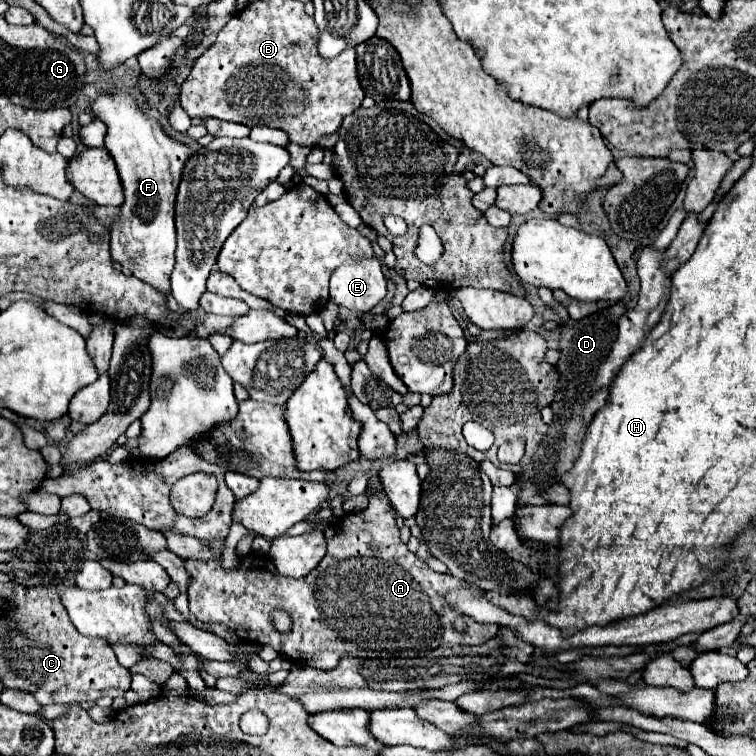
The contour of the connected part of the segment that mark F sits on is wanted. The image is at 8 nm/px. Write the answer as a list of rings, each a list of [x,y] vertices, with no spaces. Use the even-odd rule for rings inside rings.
[[[117,86],[115,94],[99,96],[93,104],[93,114],[107,126],[105,148],[117,164],[125,196],[117,220],[111,224],[111,256],[133,276],[169,296],[169,276],[175,266],[173,208],[179,176],[187,156],[191,156],[191,148],[171,140],[155,120],[147,118],[125,86]]]

